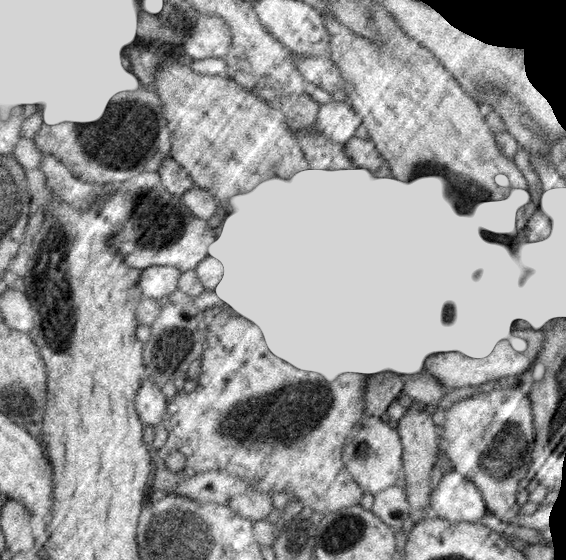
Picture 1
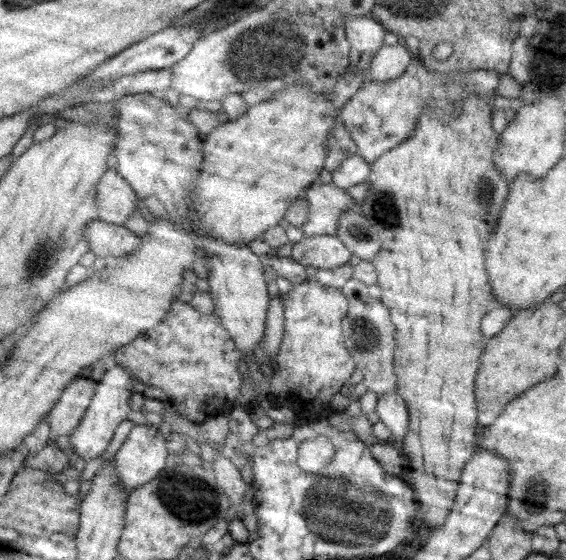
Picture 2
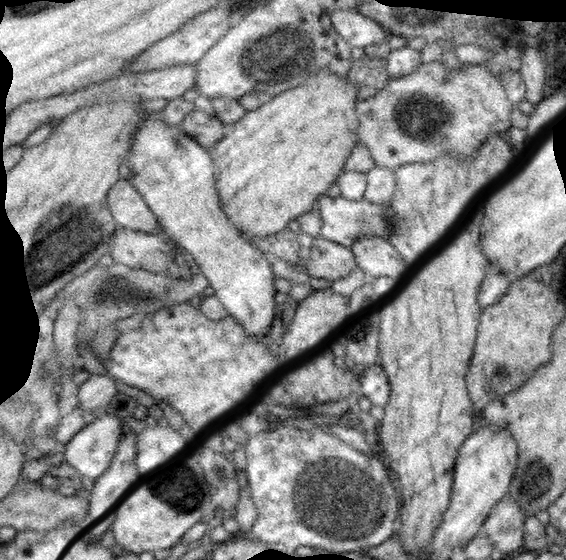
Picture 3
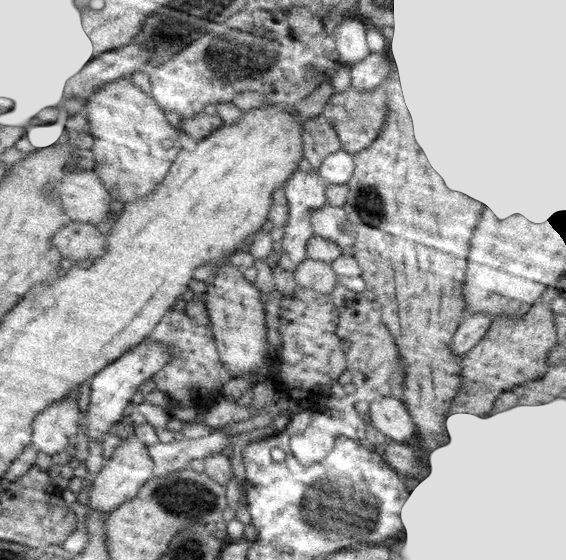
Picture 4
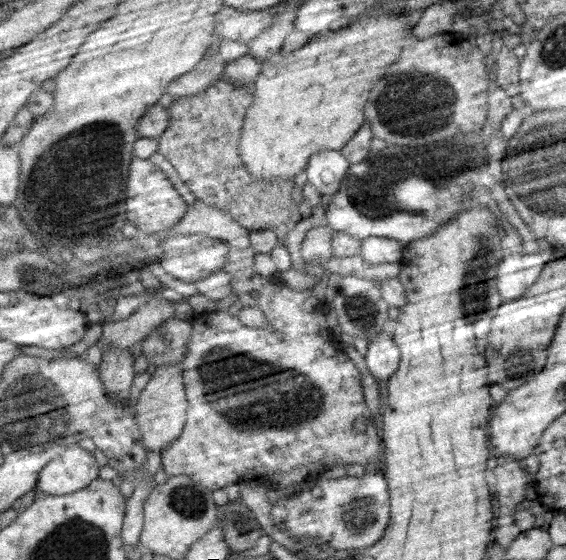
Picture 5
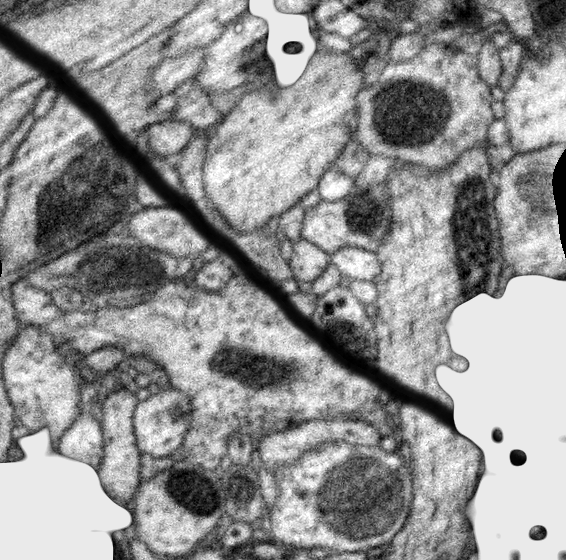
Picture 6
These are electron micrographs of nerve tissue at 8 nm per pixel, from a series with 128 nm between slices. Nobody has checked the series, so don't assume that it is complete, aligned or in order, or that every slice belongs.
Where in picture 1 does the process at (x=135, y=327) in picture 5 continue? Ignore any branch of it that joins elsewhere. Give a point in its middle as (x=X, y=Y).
(x=419, y=384)

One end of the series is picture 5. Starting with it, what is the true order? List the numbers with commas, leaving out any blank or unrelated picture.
5, 1, 6, 3, 2, 4

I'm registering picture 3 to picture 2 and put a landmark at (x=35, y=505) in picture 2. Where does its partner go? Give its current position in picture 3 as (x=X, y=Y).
(x=41, y=511)

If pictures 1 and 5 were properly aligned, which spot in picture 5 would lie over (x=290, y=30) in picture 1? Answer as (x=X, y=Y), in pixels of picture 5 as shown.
(x=247, y=0)

